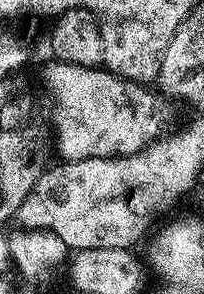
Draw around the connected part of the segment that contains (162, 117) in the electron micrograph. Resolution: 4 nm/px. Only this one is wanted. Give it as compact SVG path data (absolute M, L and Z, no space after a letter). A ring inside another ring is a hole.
M56 60L55 65L47 69L47 85L59 104L57 117L57 153L68 161L80 161L90 157L128 157L140 153L142 149L154 144L164 136L163 128L167 125L167 116L171 109L168 98L160 95L154 88L138 85L136 81L124 81L106 68L89 69L80 65L70 65Z

